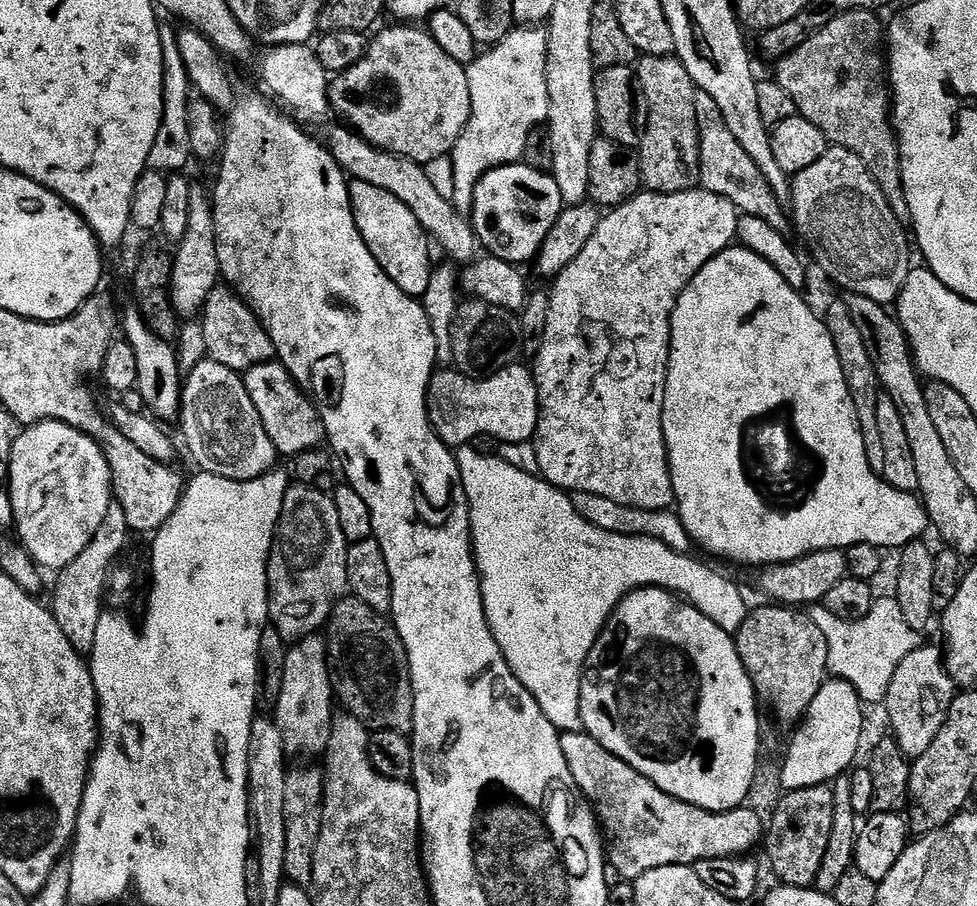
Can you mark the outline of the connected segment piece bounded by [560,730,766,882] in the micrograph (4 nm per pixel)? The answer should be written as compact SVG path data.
M566 732L560 737L562 754L566 754L566 766L570 766L570 774L584 799L588 801L602 833L602 843L607 863L611 871L617 872L624 882L634 882L646 870L654 870L658 866L674 866L686 864L694 866L699 860L713 860L727 856L744 856L756 843L761 843L766 832L766 824L749 806L741 806L729 812L707 812L693 804L682 802L670 794L666 794L654 782L650 782L638 770L634 770L622 758L610 754L606 746L602 746L587 732Z

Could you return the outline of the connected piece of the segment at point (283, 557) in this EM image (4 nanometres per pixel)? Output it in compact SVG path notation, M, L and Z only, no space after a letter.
M297 483L289 487L276 527L276 537L272 539L272 553L268 555L268 618L271 627L278 630L285 642L303 640L305 636L319 633L328 623L332 605L348 592L348 539L342 534L338 510L331 495L327 491L319 492L318 489L311 484Z

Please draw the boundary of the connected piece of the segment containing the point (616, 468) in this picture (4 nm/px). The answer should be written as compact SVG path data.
M703 186L678 194L644 190L625 204L611 209L601 219L594 234L590 234L590 242L582 246L582 254L578 254L578 258L574 258L574 262L570 262L570 266L566 266L560 275L555 277L553 284L556 285L550 288L549 317L546 318L545 334L541 337L541 349L534 357L534 375L540 399L540 416L536 420L534 437L536 464L540 467L539 475L550 481L555 488L565 489L569 493L602 494L602 498L611 498L613 502L618 502L622 506L630 506L643 512L662 512L673 507L672 479L662 430L664 391L672 349L672 311L676 308L676 299L679 298L680 291L696 277L698 270L702 270L702 266L706 266L706 262L712 260L719 252L733 247L737 239L739 220L736 207L729 200L713 192L707 192Z

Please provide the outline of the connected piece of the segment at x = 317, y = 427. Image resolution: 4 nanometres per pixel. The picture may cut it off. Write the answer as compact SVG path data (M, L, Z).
M273 358L248 369L243 377L246 390L250 394L250 402L254 402L254 410L258 410L258 418L262 418L262 426L266 426L266 434L270 434L270 442L274 442L281 457L291 458L325 443L320 411L284 364Z

